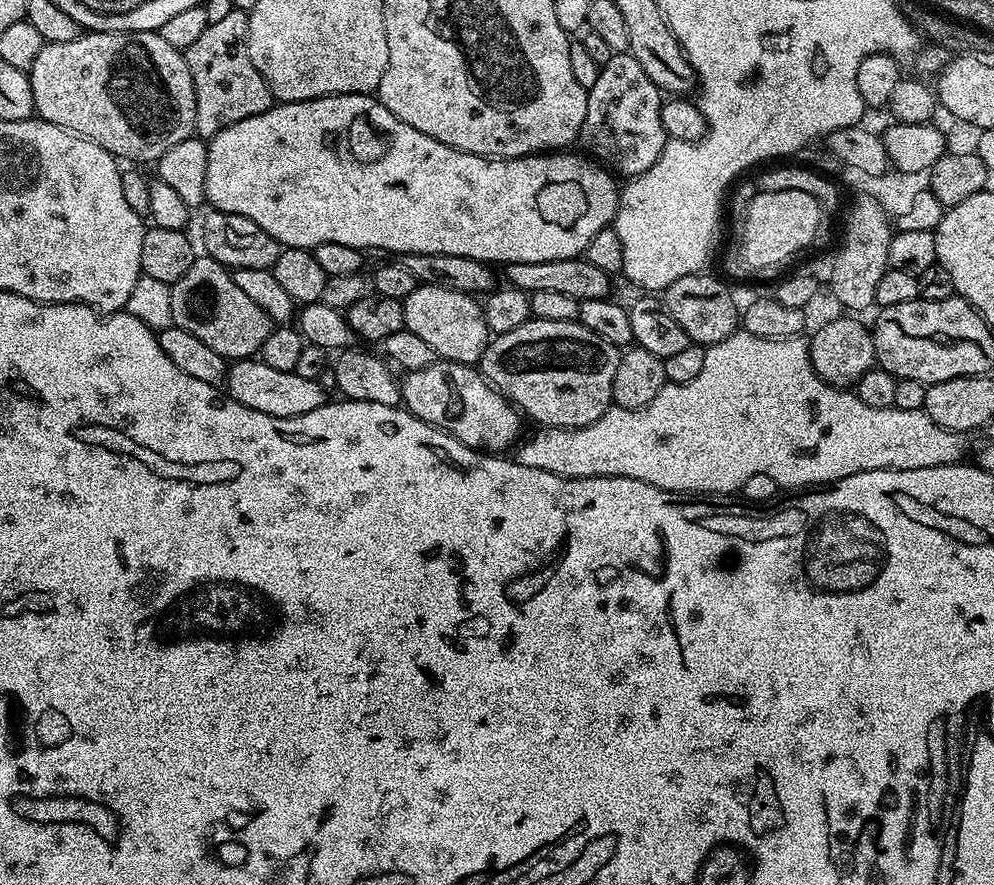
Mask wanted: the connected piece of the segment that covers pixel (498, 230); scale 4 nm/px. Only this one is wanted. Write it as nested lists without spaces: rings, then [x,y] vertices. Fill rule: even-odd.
[[[359,92],[320,96],[317,100],[273,103],[262,114],[254,114],[250,118],[242,118],[242,122],[234,122],[234,126],[226,126],[217,136],[211,137],[207,145],[205,201],[215,211],[242,214],[258,222],[258,226],[262,226],[262,230],[266,230],[266,234],[270,234],[270,238],[277,240],[284,248],[311,250],[322,242],[342,242],[342,246],[354,246],[361,250],[381,248],[384,252],[400,252],[399,254],[458,254],[462,258],[482,260],[493,266],[507,266],[518,262],[550,262],[574,258],[584,253],[586,246],[590,246],[590,238],[594,238],[594,234],[615,221],[616,207],[620,201],[620,188],[615,184],[617,181],[613,173],[591,158],[583,155],[537,154],[519,156],[513,160],[493,160],[490,156],[466,154],[422,134],[422,130],[414,130],[414,126],[406,126],[406,122],[394,118],[394,114],[390,114],[390,110],[386,110],[386,106],[375,95]]]

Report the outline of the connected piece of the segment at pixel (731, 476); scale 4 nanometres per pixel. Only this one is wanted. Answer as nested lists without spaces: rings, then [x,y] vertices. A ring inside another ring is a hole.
[[[796,338],[791,341],[792,353],[789,356],[764,356],[761,360],[712,360],[705,359],[702,374],[694,378],[694,382],[681,384],[665,383],[664,388],[645,408],[626,410],[625,408],[611,407],[594,422],[585,428],[550,428],[540,430],[533,440],[525,439],[519,445],[520,456],[518,463],[522,466],[534,466],[538,470],[546,470],[550,474],[569,476],[575,480],[590,478],[591,476],[621,476],[622,478],[638,478],[650,486],[658,486],[667,492],[691,492],[693,494],[736,494],[741,491],[743,483],[754,474],[768,474],[774,482],[784,490],[803,490],[809,486],[823,486],[832,484],[836,480],[846,478],[850,474],[859,472],[874,472],[877,470],[918,470],[919,468],[933,468],[943,464],[954,464],[961,459],[964,452],[965,437],[958,432],[947,432],[939,428],[933,420],[922,410],[898,410],[897,408],[875,408],[866,406],[855,391],[837,388],[834,384],[825,384],[814,370],[812,359],[808,353],[809,341]]]

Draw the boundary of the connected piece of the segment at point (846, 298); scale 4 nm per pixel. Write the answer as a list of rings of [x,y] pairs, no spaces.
[[[865,194],[855,198],[857,200],[849,206],[848,217],[844,220],[840,249],[832,260],[832,292],[836,295],[837,302],[844,307],[841,309],[851,310],[853,313],[860,312],[863,308],[871,309],[875,305],[876,287],[888,268],[890,242],[894,235],[890,217],[874,198]]]

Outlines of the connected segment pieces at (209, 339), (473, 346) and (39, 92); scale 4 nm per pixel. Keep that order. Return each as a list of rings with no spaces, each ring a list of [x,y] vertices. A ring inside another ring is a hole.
[[[207,254],[197,255],[190,270],[172,285],[170,306],[174,306],[173,325],[206,342],[228,362],[255,357],[274,327],[266,310],[261,310],[234,282],[232,272]]]
[[[417,284],[402,303],[404,326],[418,334],[418,338],[424,339],[440,360],[452,360],[456,364],[469,366],[479,365],[482,354],[488,349],[490,333],[481,301],[476,296],[467,296],[465,292],[437,284]]]
[[[85,31],[74,42],[45,44],[28,72],[35,115],[76,136],[86,138],[112,156],[124,160],[159,160],[170,146],[189,139],[196,130],[196,95],[181,49],[170,46],[159,31]]]

